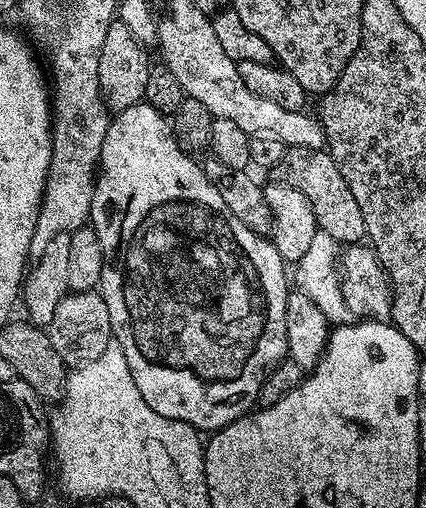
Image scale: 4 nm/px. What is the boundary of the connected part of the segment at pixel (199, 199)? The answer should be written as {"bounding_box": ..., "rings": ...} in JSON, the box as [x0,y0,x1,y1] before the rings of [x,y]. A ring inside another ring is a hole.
{"bounding_box":[90,102,290,434],"rings":[[[141,102],[115,113],[102,142],[96,189],[92,195],[90,226],[98,234],[98,242],[102,242],[102,278],[98,291],[110,312],[112,335],[115,343],[120,344],[126,354],[134,386],[138,386],[138,394],[142,394],[146,406],[162,414],[162,418],[186,420],[201,433],[211,434],[233,424],[239,416],[249,415],[257,407],[262,382],[266,382],[268,375],[288,356],[286,302],[290,291],[290,276],[284,273],[286,261],[278,254],[271,239],[242,226],[242,222],[238,222],[238,218],[226,210],[222,194],[218,194],[215,186],[206,178],[203,167],[192,160],[195,159],[178,146],[169,117],[154,110],[154,106]]]}

